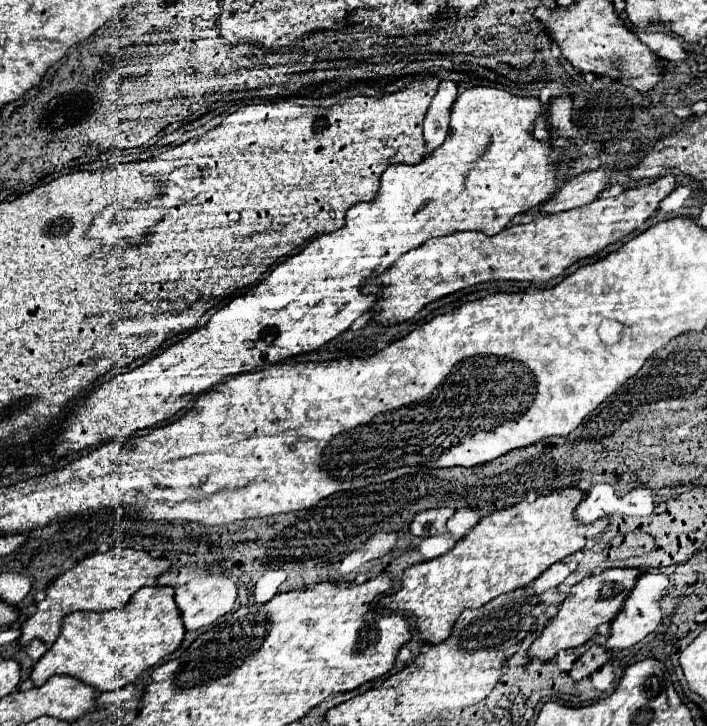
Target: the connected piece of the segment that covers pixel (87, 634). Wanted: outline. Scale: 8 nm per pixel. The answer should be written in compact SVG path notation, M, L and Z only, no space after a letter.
M144 586L126 606L108 612L72 612L62 620L58 640L36 662L30 678L42 686L50 676L74 676L98 692L114 692L132 684L142 672L174 654L184 638L184 624L174 602L174 588Z

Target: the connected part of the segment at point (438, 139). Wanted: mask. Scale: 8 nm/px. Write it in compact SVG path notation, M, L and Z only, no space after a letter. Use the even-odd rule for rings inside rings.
M442 80L424 118L424 140L428 146L428 154L434 148L438 148L448 134L450 104L456 100L456 96L458 96L456 84L450 80Z

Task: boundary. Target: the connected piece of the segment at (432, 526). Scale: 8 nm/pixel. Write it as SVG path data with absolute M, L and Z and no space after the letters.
M432 508L426 512L420 512L414 516L410 524L410 532L416 536L438 536L438 534L448 534L446 522L454 514L452 508Z

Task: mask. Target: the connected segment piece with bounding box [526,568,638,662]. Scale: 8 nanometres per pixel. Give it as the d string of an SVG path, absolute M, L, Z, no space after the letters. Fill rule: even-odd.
M608 568L602 574L588 576L582 582L578 582L576 588L572 588L572 592L560 604L560 612L548 622L544 632L532 642L526 656L530 660L540 658L544 662L550 662L560 650L582 646L586 640L590 640L598 632L600 624L610 622L618 614L636 578L638 578L636 568Z

